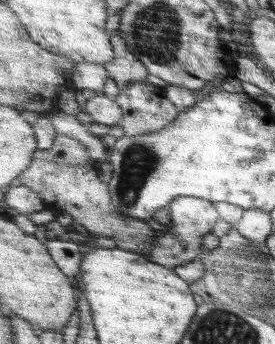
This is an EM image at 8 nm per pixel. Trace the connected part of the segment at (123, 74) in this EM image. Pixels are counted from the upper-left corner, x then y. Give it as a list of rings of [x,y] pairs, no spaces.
[[[120,30],[112,37],[112,44],[114,44],[115,58],[105,65],[119,88],[124,91],[134,82],[146,81],[150,76],[148,67],[131,52]]]

